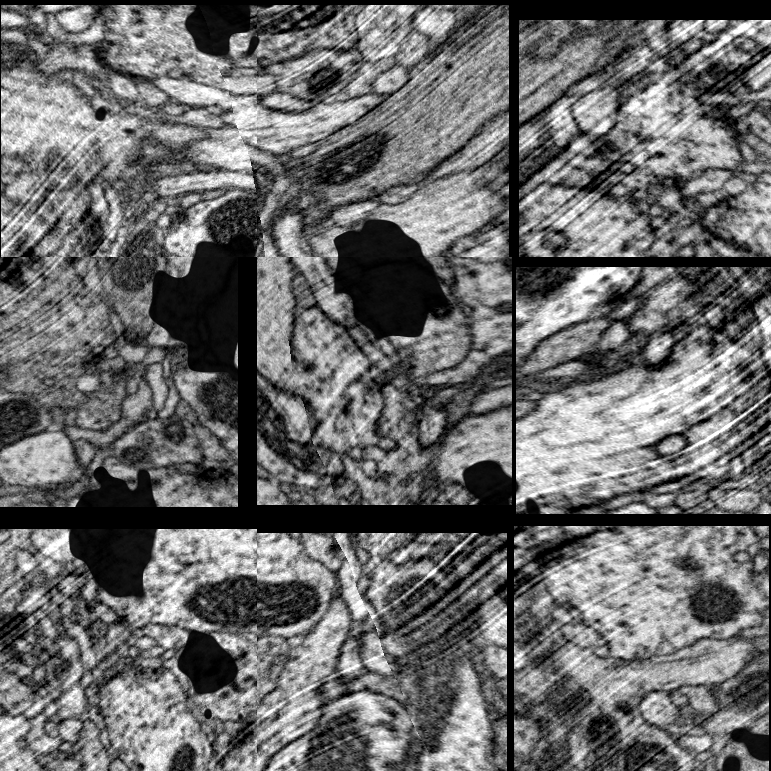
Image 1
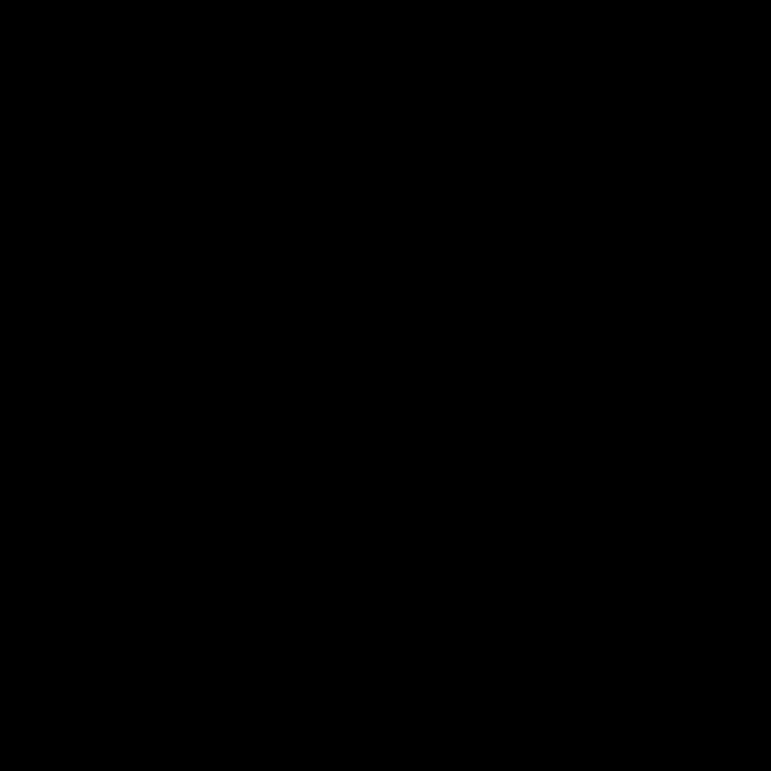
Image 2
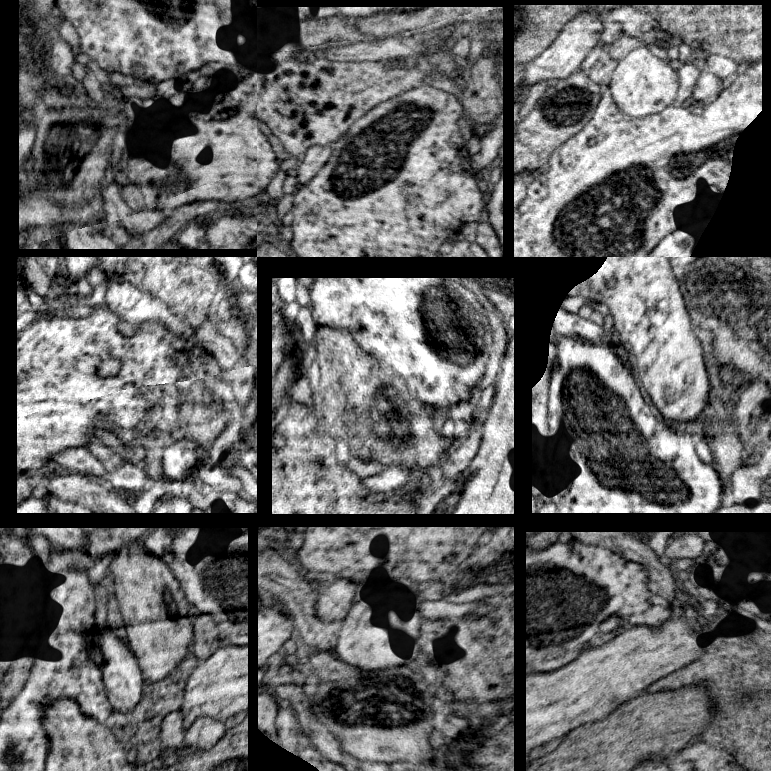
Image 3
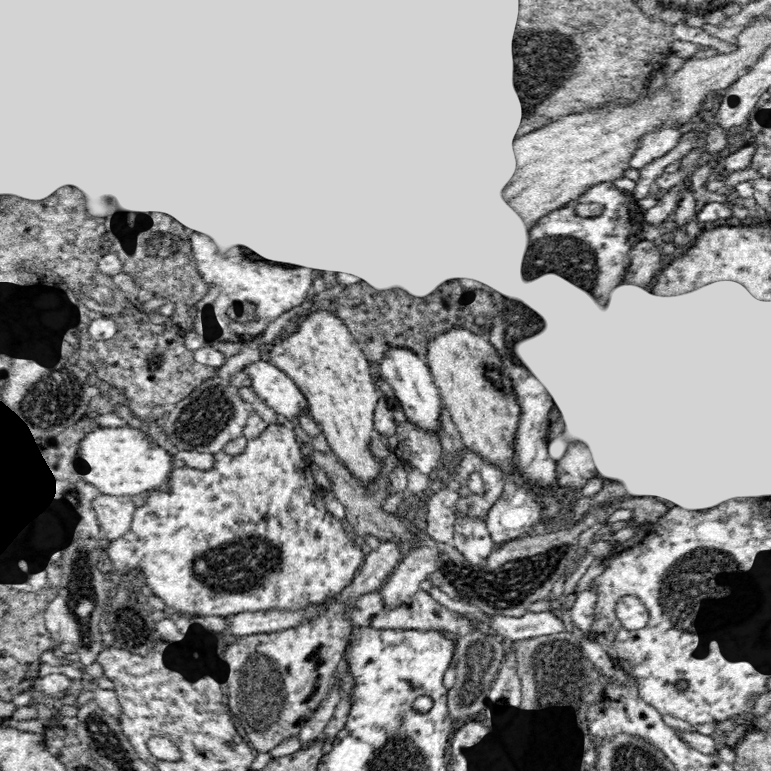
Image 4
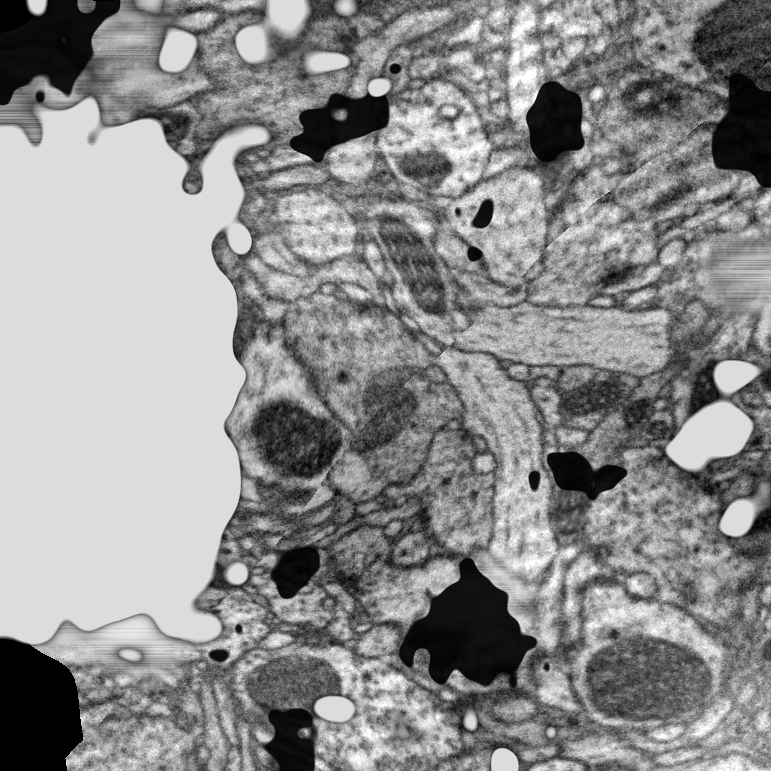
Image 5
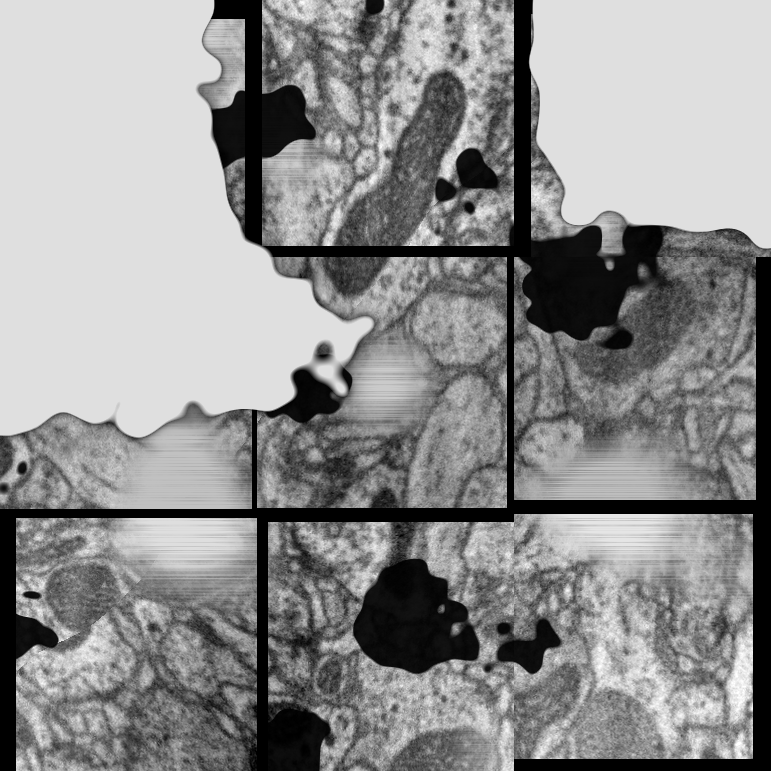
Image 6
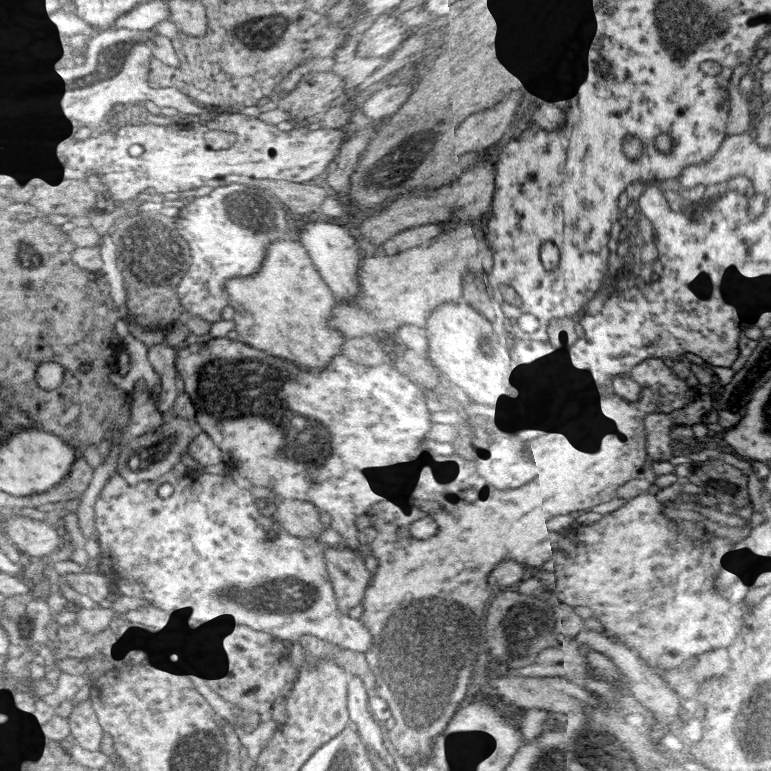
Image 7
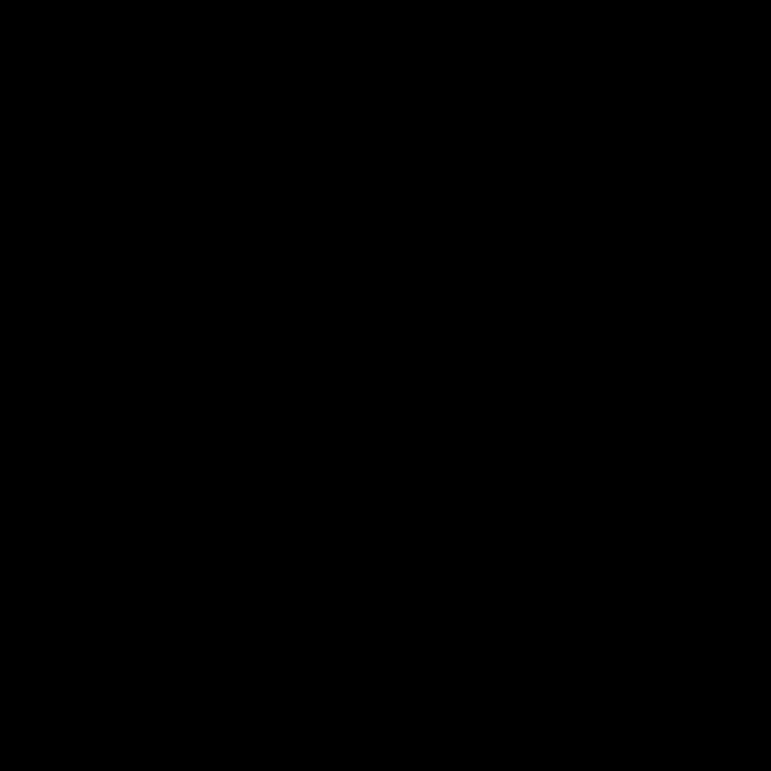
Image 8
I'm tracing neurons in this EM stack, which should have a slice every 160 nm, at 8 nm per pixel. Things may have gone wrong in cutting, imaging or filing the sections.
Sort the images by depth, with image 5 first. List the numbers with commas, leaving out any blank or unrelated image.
5, 6, 7, 1, 3, 4

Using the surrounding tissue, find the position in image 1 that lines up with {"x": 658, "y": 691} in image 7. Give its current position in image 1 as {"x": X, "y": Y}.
{"x": 642, "y": 683}

